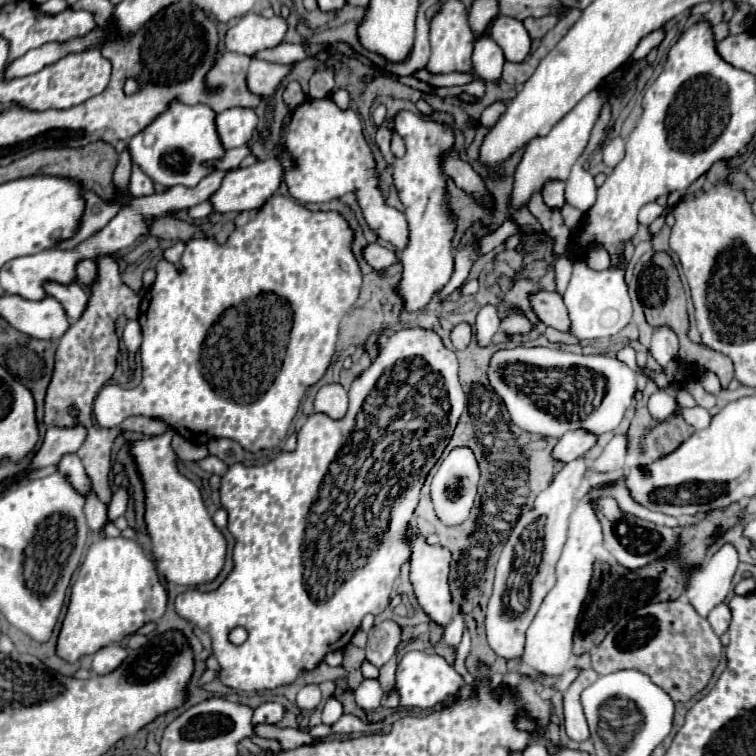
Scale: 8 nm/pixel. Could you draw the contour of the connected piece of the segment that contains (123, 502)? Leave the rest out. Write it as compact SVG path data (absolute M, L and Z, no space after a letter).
M118 486L116 492L114 492L114 498L112 498L110 506L108 506L108 518L110 518L110 522L116 520L118 516L122 516L122 514L126 512L126 508L128 508L128 498L130 498L128 488Z

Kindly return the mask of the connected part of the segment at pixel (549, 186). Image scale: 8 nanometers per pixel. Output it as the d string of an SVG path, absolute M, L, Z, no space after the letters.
M548 180L542 186L542 194L544 194L544 202L552 208L562 208L565 204L565 184L562 180Z

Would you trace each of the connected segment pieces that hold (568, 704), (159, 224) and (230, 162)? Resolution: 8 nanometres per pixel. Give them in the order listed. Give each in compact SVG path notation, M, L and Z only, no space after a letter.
M590 668L590 670L582 670L580 676L570 684L568 692L564 694L564 718L566 718L566 734L568 738L576 740L576 742L584 742L590 738L588 732L588 724L586 724L586 716L580 704L580 694L584 688L588 688L592 682L596 682L598 674Z
M162 216L162 218L156 218L152 220L150 224L150 236L154 238L162 238L162 240L184 240L188 242L190 236L196 232L198 228L184 222L184 220L178 220L178 218L172 218L172 216Z
M240 146L240 148L232 148L232 150L226 150L224 158L222 160L216 160L212 162L216 168L220 170L234 170L240 166L240 162L250 154L250 146Z

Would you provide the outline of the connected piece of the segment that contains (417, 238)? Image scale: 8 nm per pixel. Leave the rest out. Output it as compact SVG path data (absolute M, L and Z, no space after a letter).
M402 110L396 116L396 130L406 140L404 158L398 160L392 156L388 128L380 128L376 132L376 144L386 162L394 168L392 172L394 186L398 190L400 202L404 204L404 214L410 226L408 248L400 254L404 272L398 286L398 294L404 298L406 310L416 312L424 308L442 286L448 284L454 272L452 238L456 232L456 216L446 206L448 190L446 190L446 176L442 172L442 158L448 152L452 152L454 146L454 130L448 128L444 122L436 122L432 118L414 114L410 110Z

